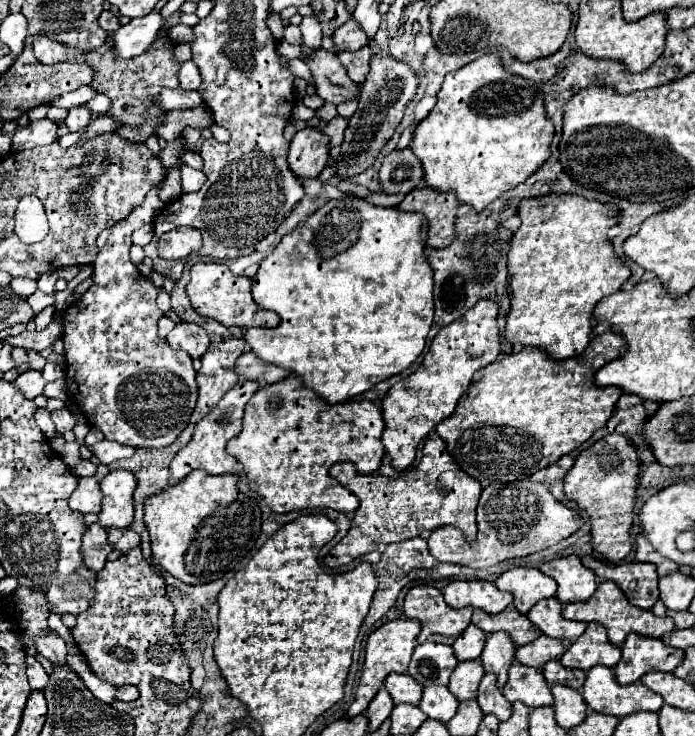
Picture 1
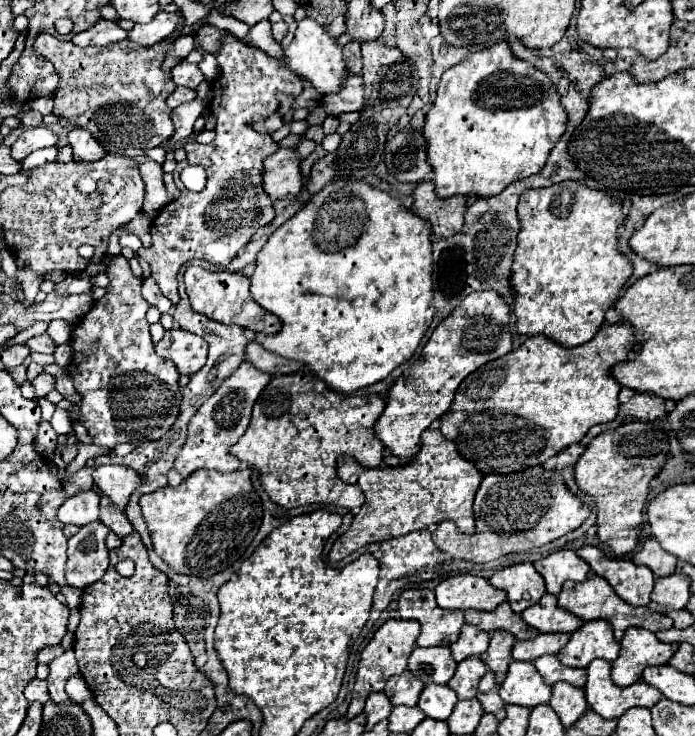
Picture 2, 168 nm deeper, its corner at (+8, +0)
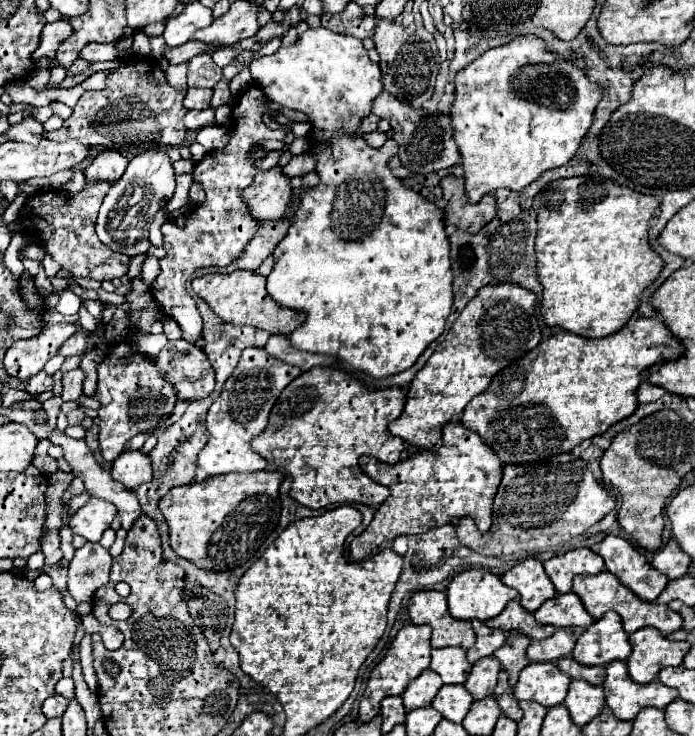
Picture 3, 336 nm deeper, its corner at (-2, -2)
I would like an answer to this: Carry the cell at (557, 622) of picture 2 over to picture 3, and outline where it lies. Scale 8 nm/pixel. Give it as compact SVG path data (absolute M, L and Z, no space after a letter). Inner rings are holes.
M574 592L558 594L554 600L546 600L536 612L534 618L538 624L550 624L556 628L590 628L594 618L586 612L580 598Z

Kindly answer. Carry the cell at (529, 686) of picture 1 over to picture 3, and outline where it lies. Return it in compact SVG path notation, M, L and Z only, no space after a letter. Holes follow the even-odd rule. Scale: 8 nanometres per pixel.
M528 664L520 672L520 680L514 686L516 700L534 700L546 708L558 706L568 694L570 678L562 674L556 664Z

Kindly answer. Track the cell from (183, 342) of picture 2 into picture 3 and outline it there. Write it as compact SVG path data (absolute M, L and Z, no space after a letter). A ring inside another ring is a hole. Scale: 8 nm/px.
M170 340L156 356L156 362L178 390L180 400L204 398L214 390L214 368L208 356L188 340Z

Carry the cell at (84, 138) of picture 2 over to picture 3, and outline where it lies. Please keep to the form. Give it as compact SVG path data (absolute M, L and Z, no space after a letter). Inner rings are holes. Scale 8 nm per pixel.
M116 150L98 152L84 168L86 180L118 180L126 170L128 158Z

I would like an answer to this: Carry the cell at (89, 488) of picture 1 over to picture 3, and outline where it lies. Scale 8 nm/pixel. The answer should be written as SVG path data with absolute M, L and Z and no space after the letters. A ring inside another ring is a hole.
M90 498L86 506L82 506L76 514L72 514L70 528L74 534L80 534L90 542L98 542L102 532L110 528L114 516L116 516L114 504L106 500Z

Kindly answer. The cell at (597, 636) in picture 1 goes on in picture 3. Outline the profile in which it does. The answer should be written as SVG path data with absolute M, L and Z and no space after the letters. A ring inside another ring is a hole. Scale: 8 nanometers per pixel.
M608 612L578 638L572 658L584 666L598 666L626 660L630 652L632 646L628 634L622 630L620 616L616 612Z

